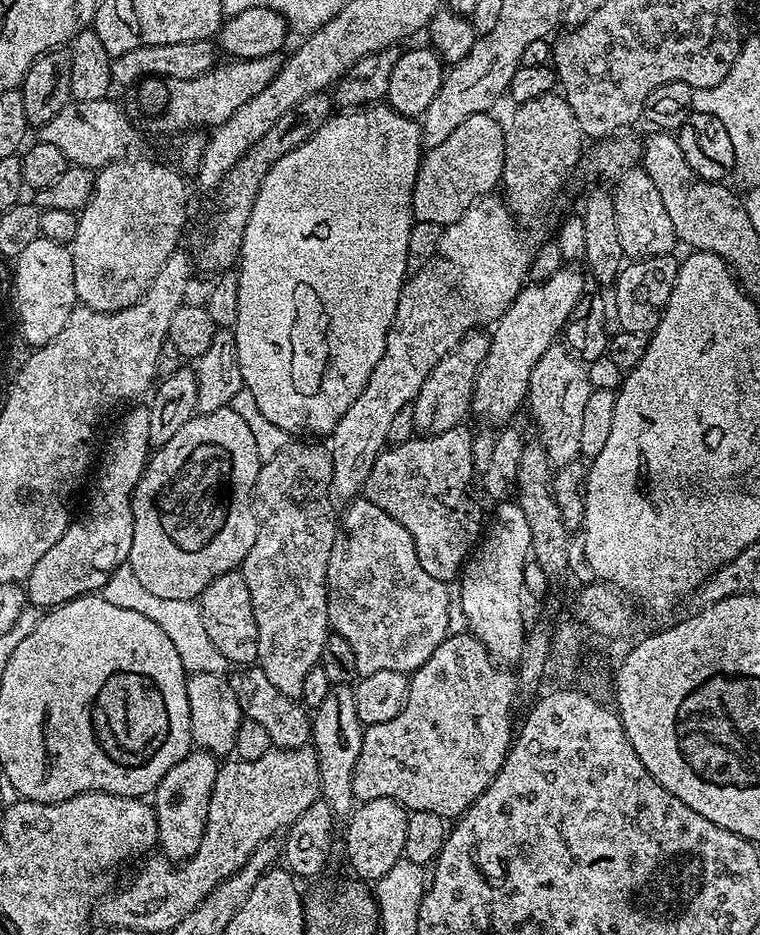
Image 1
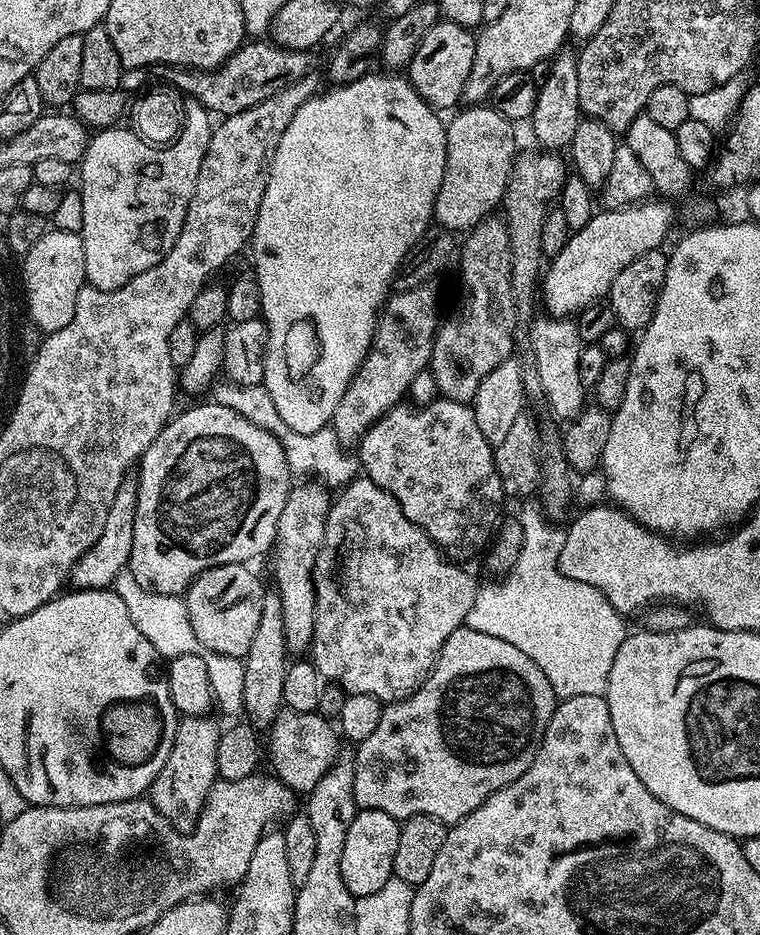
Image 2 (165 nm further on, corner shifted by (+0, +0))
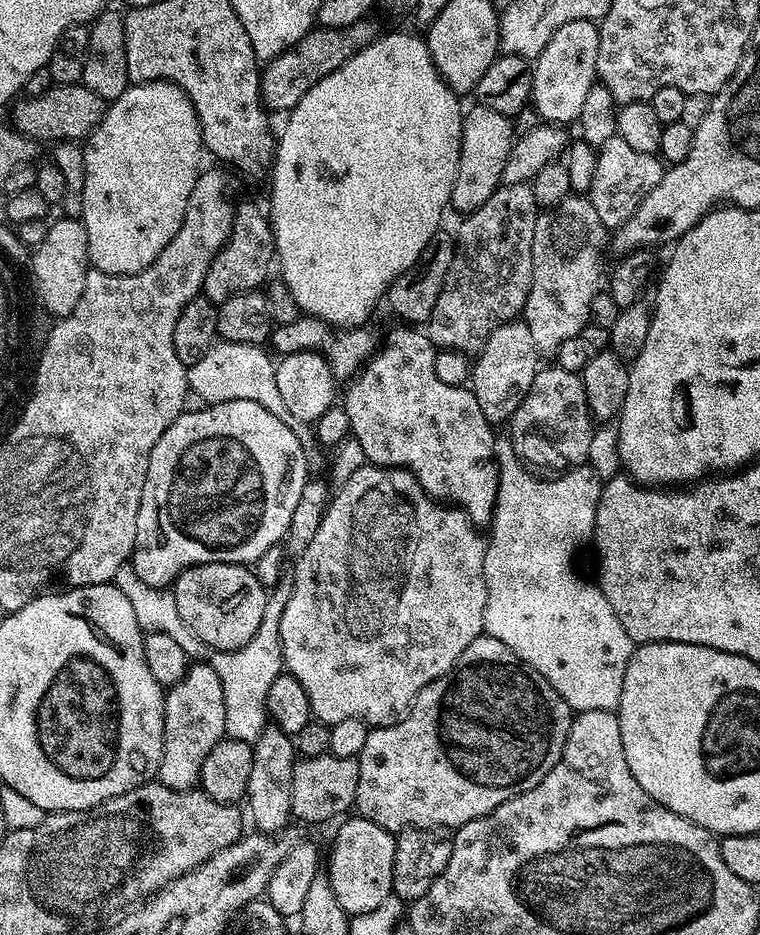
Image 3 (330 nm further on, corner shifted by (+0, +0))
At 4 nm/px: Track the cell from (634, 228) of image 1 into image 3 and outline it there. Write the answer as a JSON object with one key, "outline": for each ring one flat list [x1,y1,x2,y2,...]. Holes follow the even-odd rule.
{"outline":[[616,135,610,138,597,151,597,166,595,167,594,180,586,193,588,201,594,206,598,218,602,218,605,228,615,230,621,228,638,210,638,206,658,186,664,177,665,165,659,155,642,154,633,150,627,142]]}

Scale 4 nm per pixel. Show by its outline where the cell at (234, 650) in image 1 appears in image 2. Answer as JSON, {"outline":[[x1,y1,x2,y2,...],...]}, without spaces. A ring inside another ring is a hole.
{"outline":[[247,563,214,566,188,587,186,599,194,638,198,638,206,650,214,650,214,654,243,658,258,630,266,588,260,585,259,578,248,568,251,567]]}

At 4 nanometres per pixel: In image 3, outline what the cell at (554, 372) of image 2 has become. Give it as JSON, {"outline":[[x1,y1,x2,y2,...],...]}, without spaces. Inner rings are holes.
{"outline":[[569,194,558,206,543,209,537,215,532,247,532,281,522,313,537,353,556,353,566,338,580,335,589,324,590,302,594,294,601,291,602,277,606,272,603,252,604,248,606,252,609,240,609,229,605,228,602,218,598,218,587,195]]}

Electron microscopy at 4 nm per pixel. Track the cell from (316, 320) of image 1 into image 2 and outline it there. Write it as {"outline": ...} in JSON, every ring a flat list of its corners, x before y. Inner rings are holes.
{"outline":[[373,70,358,78,358,82,332,86,329,89,329,92,321,91,311,96,296,111,294,118,290,118,290,126,282,130,278,150,274,150,272,165,268,167,266,190,262,194,258,222,254,222,250,241,253,268,251,271,256,277,260,291,260,316,268,325,263,385,270,398,274,398,274,406,278,414,282,414,282,422,286,422,290,430,298,430,298,434,314,434,314,430,329,427,334,410,338,410,338,402,342,402,349,395,354,374,358,366,362,366,372,345,380,309,393,291,396,272,414,242,418,242,418,238,422,238,422,234,433,223,434,202,438,198,438,186,442,186,442,174,446,170,445,121,440,121,441,113,429,106,418,94,418,90,414,90,407,75,393,74,388,70]]}

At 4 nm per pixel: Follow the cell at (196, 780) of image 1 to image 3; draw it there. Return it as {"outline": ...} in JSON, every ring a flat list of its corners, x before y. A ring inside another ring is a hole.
{"outline":[[206,662,189,663,188,672,164,693,164,741,159,783,170,790,191,792,199,785,206,754,226,736,226,698,218,674]]}

